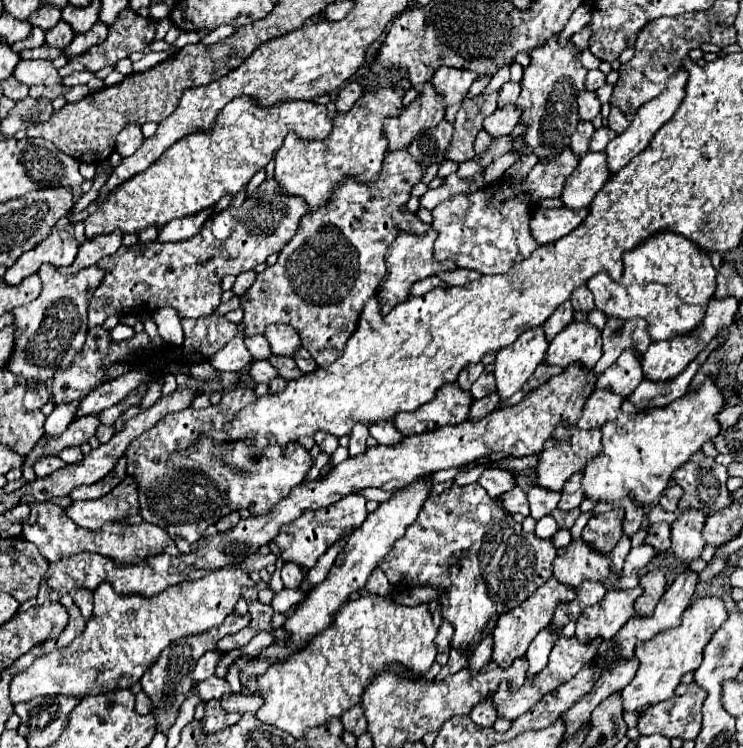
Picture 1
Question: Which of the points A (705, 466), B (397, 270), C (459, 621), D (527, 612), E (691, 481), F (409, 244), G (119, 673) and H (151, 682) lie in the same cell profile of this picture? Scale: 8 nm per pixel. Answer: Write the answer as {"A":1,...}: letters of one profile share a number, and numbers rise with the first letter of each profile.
{"A":1,"B":2,"C":3,"D":4,"E":1,"F":2,"G":5,"H":6}

